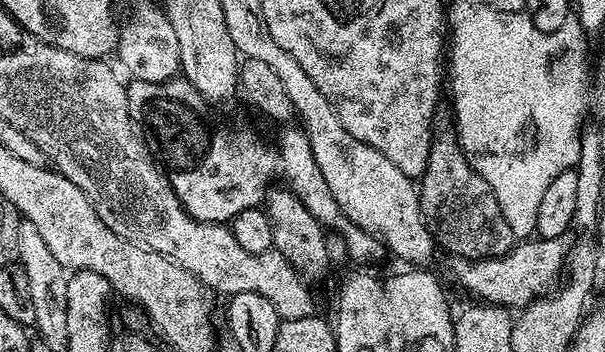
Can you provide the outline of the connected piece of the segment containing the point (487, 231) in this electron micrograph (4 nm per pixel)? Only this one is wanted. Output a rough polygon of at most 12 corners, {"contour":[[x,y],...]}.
{"contour":[[433,121],[418,203],[450,256],[508,254],[516,237],[466,161]]}

